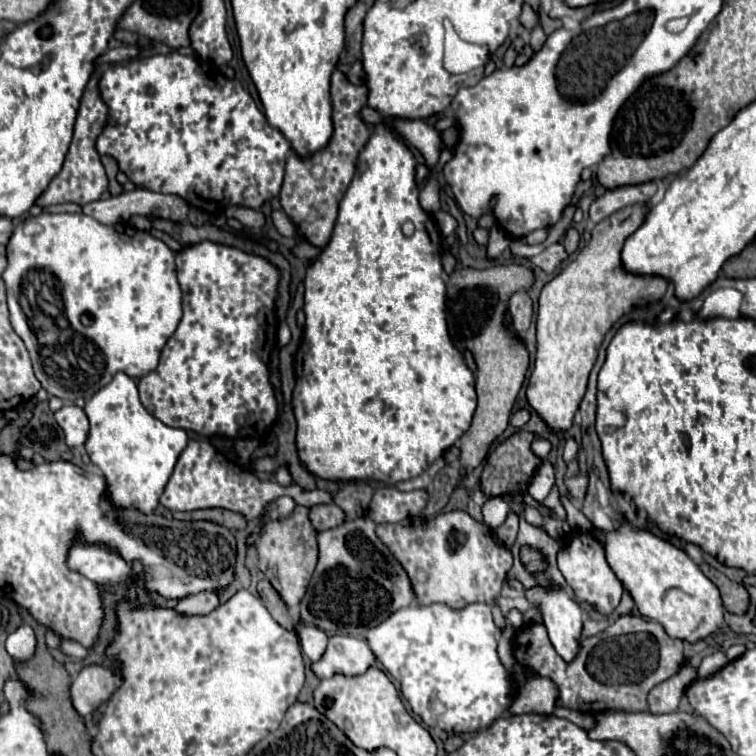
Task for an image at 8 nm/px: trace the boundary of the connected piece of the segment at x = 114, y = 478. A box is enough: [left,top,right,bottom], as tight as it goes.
[85,373,187,513]

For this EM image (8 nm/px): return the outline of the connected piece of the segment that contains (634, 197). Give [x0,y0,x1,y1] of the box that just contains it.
[589,181,657,223]

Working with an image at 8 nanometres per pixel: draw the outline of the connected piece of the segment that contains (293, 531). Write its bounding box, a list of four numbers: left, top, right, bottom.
[255,505,317,605]

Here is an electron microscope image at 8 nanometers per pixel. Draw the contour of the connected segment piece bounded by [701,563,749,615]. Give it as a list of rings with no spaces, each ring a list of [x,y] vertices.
[[[701,565],[701,571],[717,585],[717,589],[721,591],[721,601],[723,601],[723,607],[731,613],[739,613],[743,615],[747,611],[747,605],[749,605],[749,593],[745,591],[743,585],[739,583],[733,583],[731,579],[723,577],[723,573],[719,573],[717,569],[709,569],[709,565]]]

